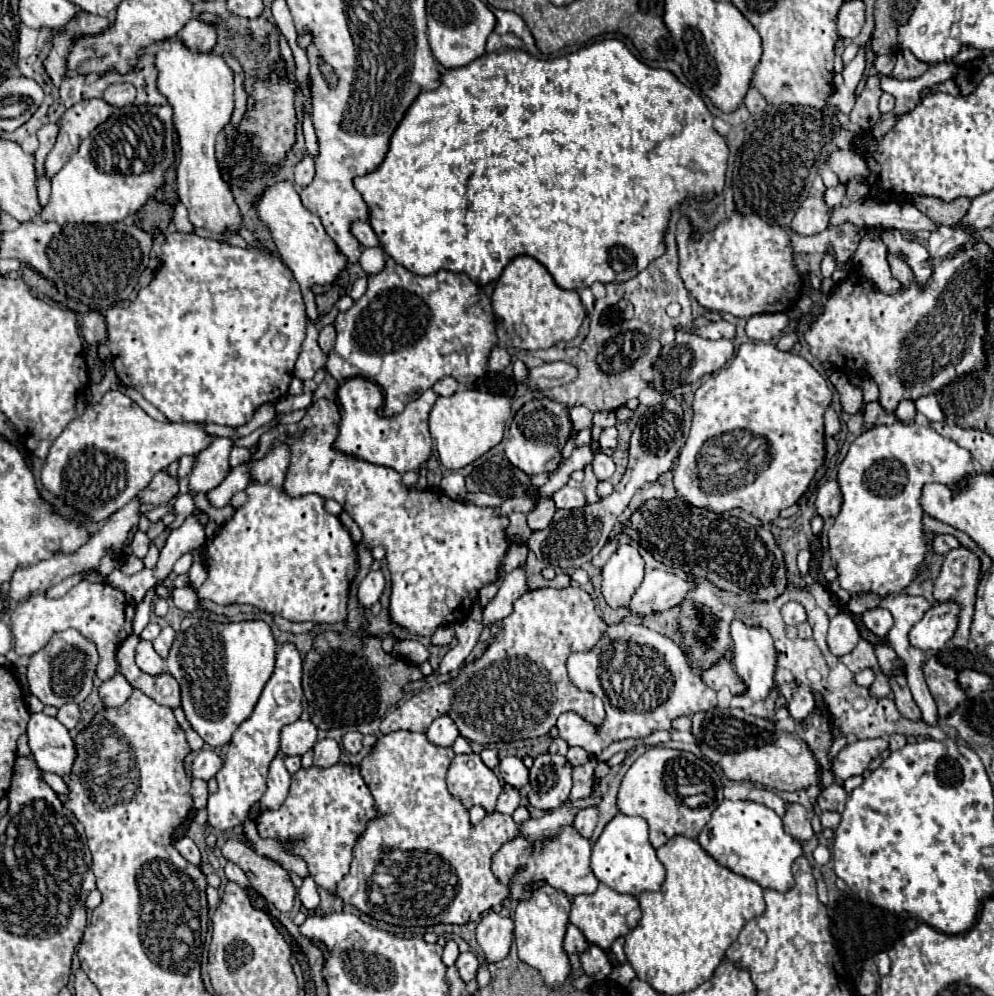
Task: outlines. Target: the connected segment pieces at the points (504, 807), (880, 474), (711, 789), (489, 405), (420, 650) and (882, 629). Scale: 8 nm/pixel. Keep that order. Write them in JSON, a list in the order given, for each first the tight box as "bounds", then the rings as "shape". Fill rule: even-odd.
[{"bounds":[496,788,520,814],"shape":[[[506,788],[496,804],[496,812],[500,814],[512,814],[520,806],[520,792],[516,788]]]},{"bounds":[828,422,976,598],"shape":[[[894,422],[892,426],[876,426],[862,432],[852,444],[838,468],[838,486],[842,490],[842,508],[836,516],[834,526],[828,530],[828,554],[836,566],[838,582],[852,596],[862,592],[872,592],[882,598],[888,594],[902,592],[908,588],[928,554],[928,534],[924,532],[924,510],[920,504],[922,486],[938,482],[948,486],[958,494],[964,482],[976,474],[972,454],[966,448],[960,448],[956,442],[940,436],[928,424],[902,424]]]},{"bounds":[618,746,724,848],"shape":[[[662,746],[648,748],[628,768],[618,790],[618,810],[628,816],[640,816],[650,826],[650,844],[660,848],[672,836],[696,838],[710,820],[712,810],[724,800],[722,782],[714,768],[692,752],[670,750]]]},{"bounds":[428,390,510,470],"shape":[[[458,390],[452,396],[438,396],[430,410],[428,426],[436,442],[440,462],[448,470],[458,470],[486,454],[502,440],[508,416],[510,398],[506,395],[488,394],[478,390]]]},{"bounds":[392,640,428,664],"shape":[[[396,640],[394,644],[394,650],[392,650],[396,656],[404,656],[408,658],[410,662],[414,664],[422,664],[428,660],[428,650],[418,642],[418,640]]]},{"bounds":[864,608,894,638],"shape":[[[874,608],[874,610],[868,610],[864,616],[864,626],[874,632],[876,636],[884,638],[888,634],[888,630],[892,628],[894,620],[892,620],[892,614],[886,610],[886,608]]]}]

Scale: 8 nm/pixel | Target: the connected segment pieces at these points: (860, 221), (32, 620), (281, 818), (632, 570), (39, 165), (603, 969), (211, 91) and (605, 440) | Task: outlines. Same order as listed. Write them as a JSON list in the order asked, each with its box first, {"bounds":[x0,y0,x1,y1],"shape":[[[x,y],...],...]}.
[{"bounds":[828,198,936,232],"shape":[[[862,198],[848,206],[834,208],[830,214],[828,228],[844,224],[844,222],[850,222],[862,228],[872,228],[872,226],[880,226],[884,230],[898,228],[902,232],[918,232],[918,230],[934,232],[936,230],[936,224],[908,200],[872,202],[870,198]]]},{"bounds":[12,580,134,680],"shape":[[[82,580],[66,596],[62,596],[58,600],[50,600],[44,594],[34,594],[12,612],[14,650],[20,656],[32,656],[48,644],[48,640],[52,638],[54,632],[76,628],[98,646],[100,662],[96,668],[96,676],[100,680],[108,680],[116,672],[116,656],[114,654],[116,654],[118,646],[122,644],[122,640],[128,634],[132,634],[134,602],[130,602],[130,610],[126,610],[126,606],[128,606],[126,596],[106,582]]]},{"bounds":[256,764,378,894],"shape":[[[334,764],[328,768],[300,768],[292,774],[292,786],[286,802],[278,810],[264,810],[260,818],[256,820],[258,832],[262,838],[274,838],[280,840],[290,854],[302,858],[310,870],[310,876],[314,882],[324,888],[326,892],[334,894],[336,884],[348,874],[350,862],[352,862],[352,848],[360,834],[366,830],[368,822],[378,818],[378,810],[374,806],[374,798],[366,786],[366,782],[360,776],[360,768],[352,764]]]},{"bounds":[602,544,644,608],"shape":[[[622,544],[602,568],[602,596],[610,608],[628,606],[644,578],[644,560],[638,546]]]},{"bounds":[36,124,58,180],"shape":[[[46,124],[38,130],[38,150],[36,150],[36,180],[40,180],[40,176],[44,174],[44,160],[46,154],[52,150],[54,142],[56,142],[56,134],[58,134],[58,126],[56,124]]]},{"bounds":[580,946,612,980],"shape":[[[592,946],[586,952],[582,952],[580,962],[582,962],[586,974],[596,978],[596,980],[604,980],[612,972],[612,964],[608,960],[608,954],[602,948],[598,948],[598,946]]]},{"bounds":[156,40,242,234],"shape":[[[180,40],[172,42],[170,48],[160,48],[156,52],[156,68],[158,68],[158,90],[168,98],[168,104],[174,108],[174,126],[178,132],[180,142],[180,162],[178,162],[178,196],[180,202],[188,208],[190,222],[196,228],[206,228],[216,234],[236,234],[240,230],[242,216],[240,208],[234,202],[234,196],[230,192],[230,186],[220,178],[218,162],[214,158],[214,146],[218,132],[228,124],[232,110],[234,110],[234,76],[228,64],[222,56],[214,54],[200,54],[190,52],[186,46],[182,46]]]},{"bounds":[599,426,618,449],"shape":[[[613,426],[602,430],[599,438],[602,448],[615,449],[618,444],[618,431],[613,431]]]}]

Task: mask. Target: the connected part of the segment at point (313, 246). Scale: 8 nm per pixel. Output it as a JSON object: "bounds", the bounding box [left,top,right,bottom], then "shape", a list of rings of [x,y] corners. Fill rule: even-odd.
{"bounds":[254,180,346,290],"shape":[[[280,180],[268,186],[254,208],[260,222],[266,224],[284,264],[292,270],[302,290],[310,288],[312,284],[332,284],[346,268],[346,258],[338,252],[330,236],[326,234],[320,218],[302,206],[300,196],[290,180]]]}

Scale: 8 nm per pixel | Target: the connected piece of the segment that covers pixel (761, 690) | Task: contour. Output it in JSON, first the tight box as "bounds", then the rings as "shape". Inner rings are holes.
{"bounds":[730,620,776,710],"shape":[[[740,620],[732,622],[730,628],[732,640],[734,640],[734,668],[740,678],[740,682],[746,686],[746,692],[732,696],[732,706],[748,710],[754,702],[766,700],[770,690],[774,688],[774,668],[776,668],[776,650],[772,636],[764,628],[750,628]]]}

